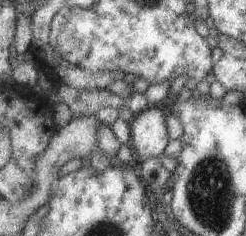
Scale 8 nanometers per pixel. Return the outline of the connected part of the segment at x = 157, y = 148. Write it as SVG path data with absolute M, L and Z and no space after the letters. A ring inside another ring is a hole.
M149 106L134 116L129 121L129 129L132 145L138 153L139 160L157 158L164 153L165 146L170 140L165 130L163 113Z

